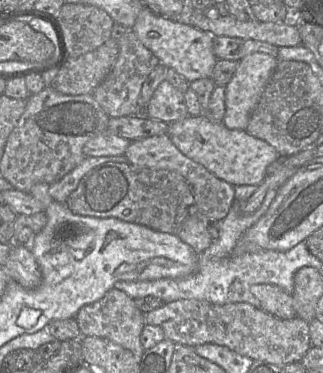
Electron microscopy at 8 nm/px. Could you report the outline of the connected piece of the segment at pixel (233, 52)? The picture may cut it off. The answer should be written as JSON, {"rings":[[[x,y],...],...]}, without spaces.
{"rings":[[[213,37],[213,51],[218,60],[240,61],[243,57],[262,52],[277,57],[279,47],[276,45],[237,37]]]}

